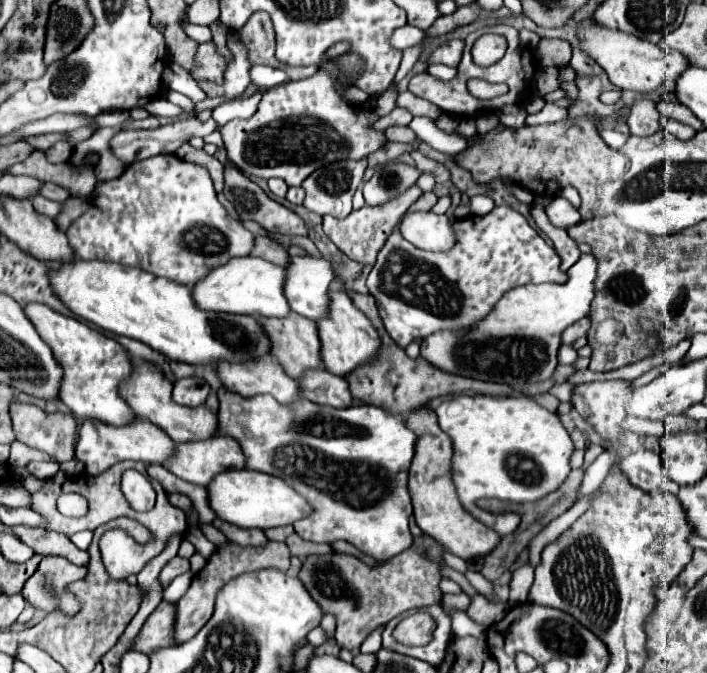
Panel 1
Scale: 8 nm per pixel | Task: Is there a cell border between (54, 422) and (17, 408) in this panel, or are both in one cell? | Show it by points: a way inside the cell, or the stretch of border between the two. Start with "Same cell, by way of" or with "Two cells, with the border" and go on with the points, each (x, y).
Same cell, by way of (49, 422)

